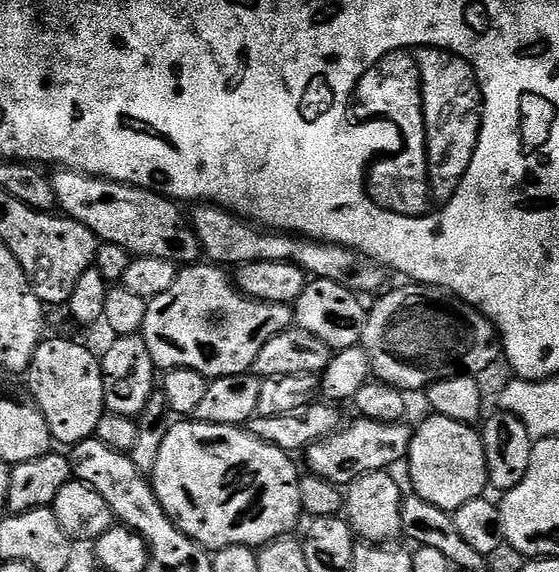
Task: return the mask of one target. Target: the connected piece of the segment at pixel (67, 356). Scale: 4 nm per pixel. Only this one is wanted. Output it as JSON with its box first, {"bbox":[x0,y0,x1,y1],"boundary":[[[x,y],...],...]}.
{"bbox":[26,338,106,448],"boundary":[[[50,338],[41,341],[34,352],[32,364],[26,371],[27,389],[32,401],[42,412],[53,439],[59,445],[61,442],[64,448],[71,448],[95,435],[98,420],[102,420],[106,412],[100,358],[92,355],[80,342],[71,342],[68,338]]]}

